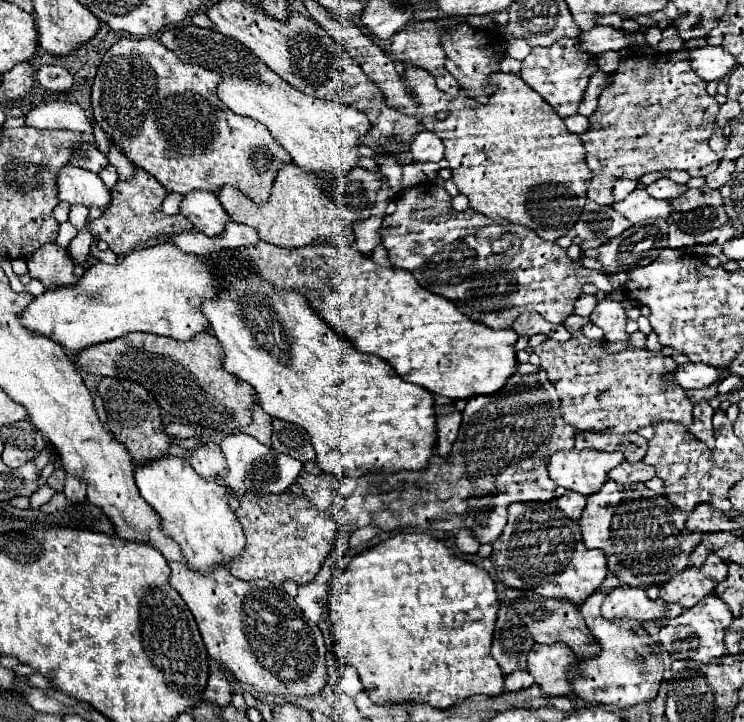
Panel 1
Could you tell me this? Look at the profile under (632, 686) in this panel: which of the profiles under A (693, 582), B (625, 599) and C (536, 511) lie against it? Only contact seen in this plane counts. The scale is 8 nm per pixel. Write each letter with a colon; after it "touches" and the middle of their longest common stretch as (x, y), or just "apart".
A: apart
B: touches (615, 618)
C: touches (587, 597)

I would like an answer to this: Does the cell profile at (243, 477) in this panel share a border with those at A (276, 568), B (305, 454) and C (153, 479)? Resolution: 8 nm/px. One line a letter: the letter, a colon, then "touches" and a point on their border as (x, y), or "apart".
A: touches (263, 494)
B: touches (286, 453)
C: touches (229, 488)

